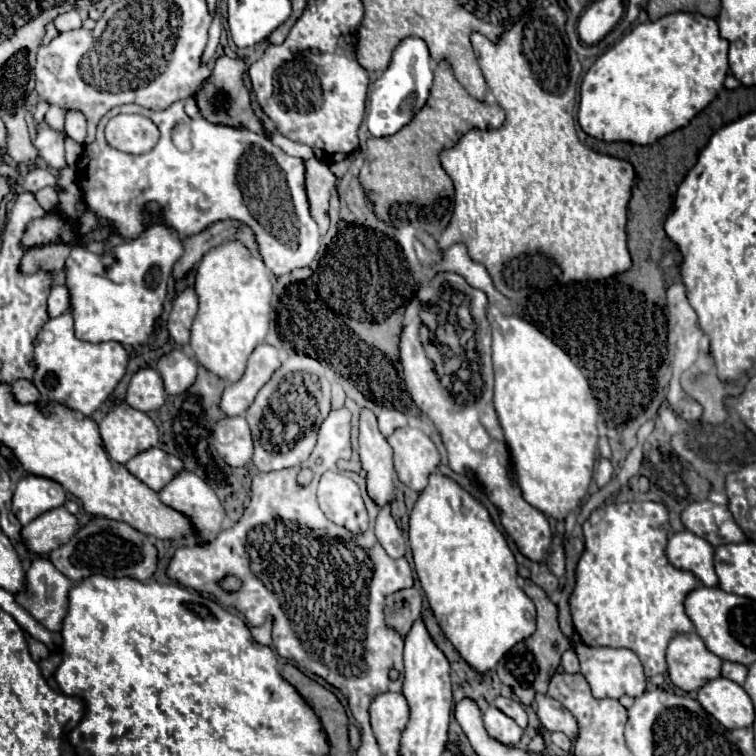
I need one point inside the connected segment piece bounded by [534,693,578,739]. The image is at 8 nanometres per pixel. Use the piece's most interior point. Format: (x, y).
(553, 715)

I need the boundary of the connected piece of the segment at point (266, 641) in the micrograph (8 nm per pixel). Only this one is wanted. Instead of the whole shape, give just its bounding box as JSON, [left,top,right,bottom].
[250,623,272,645]

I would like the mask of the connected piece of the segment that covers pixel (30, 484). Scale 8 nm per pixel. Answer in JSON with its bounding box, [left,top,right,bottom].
[12,475,66,525]

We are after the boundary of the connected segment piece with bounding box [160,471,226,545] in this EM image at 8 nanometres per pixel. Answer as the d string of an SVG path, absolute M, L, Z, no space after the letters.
M182 471L180 475L176 475L162 491L160 491L160 499L164 505L180 511L182 515L188 517L188 521L192 523L192 529L194 529L194 541L198 545L204 545L204 543L210 543L214 541L214 537L222 531L224 527L224 519L226 519L226 511L218 499L218 495L194 473L190 471Z

